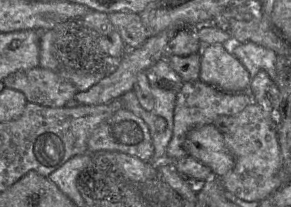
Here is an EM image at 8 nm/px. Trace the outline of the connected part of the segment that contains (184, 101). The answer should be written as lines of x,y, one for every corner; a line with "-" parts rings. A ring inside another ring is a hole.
200,79
191,82
183,82
176,93
173,133
166,148
165,159
174,161
187,155
185,140
191,129
205,124
213,124
213,121
221,115
234,116
241,112
251,100
251,95
247,91
226,92

